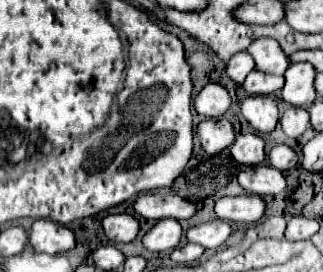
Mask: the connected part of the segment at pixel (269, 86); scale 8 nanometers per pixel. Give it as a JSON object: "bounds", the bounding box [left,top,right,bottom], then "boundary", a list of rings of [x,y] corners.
{"bounds":[243,70,285,96],"boundary":[[[253,70],[247,74],[243,88],[249,96],[273,94],[273,92],[279,92],[283,88],[283,82],[285,82],[283,76],[271,76],[271,74],[263,74],[263,72]]]}

